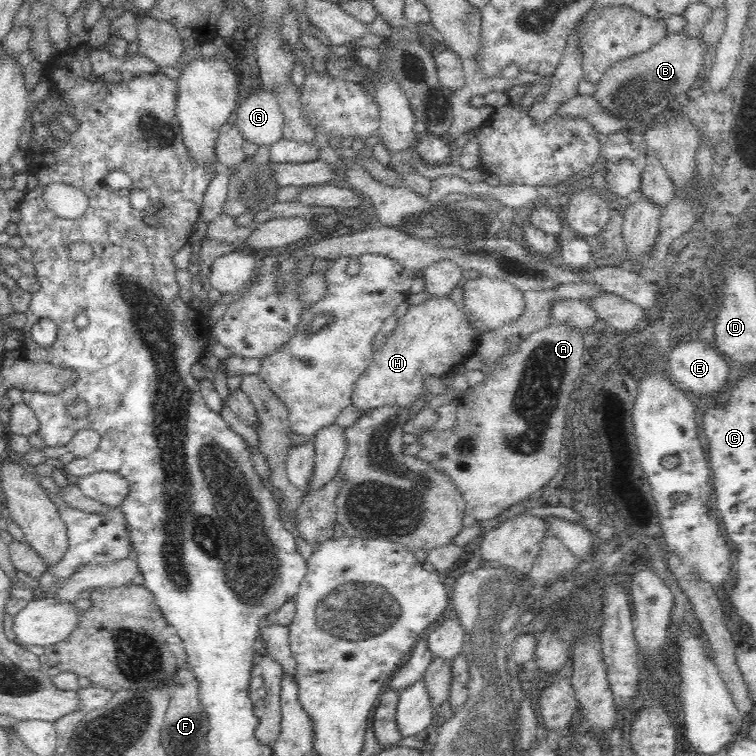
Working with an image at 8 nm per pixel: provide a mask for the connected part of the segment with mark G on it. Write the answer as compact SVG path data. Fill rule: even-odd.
M262 88L236 107L236 124L246 140L269 148L282 136L283 116L276 97Z

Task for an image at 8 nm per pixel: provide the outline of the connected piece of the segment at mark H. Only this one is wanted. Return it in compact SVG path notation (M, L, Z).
M432 297L419 306L410 306L404 316L397 318L395 330L385 337L381 348L373 352L370 366L356 380L351 404L359 410L384 405L410 408L420 395L428 394L423 376L442 378L453 373L452 368L476 354L477 340L478 333L471 329L465 314L447 297Z

